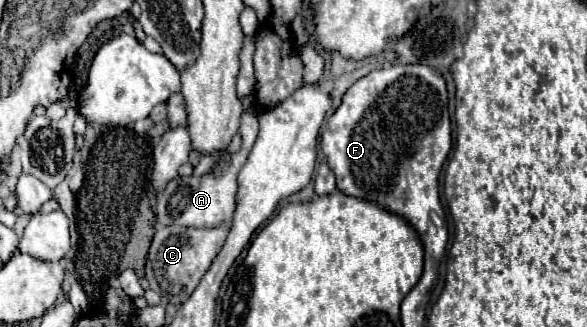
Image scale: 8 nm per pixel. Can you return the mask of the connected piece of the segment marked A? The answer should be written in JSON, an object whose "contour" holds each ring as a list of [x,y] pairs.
{"contour":[[[243,113],[241,115],[241,125],[243,125],[243,147],[239,153],[225,157],[219,163],[219,169],[213,169],[211,173],[203,175],[201,179],[197,177],[177,177],[167,185],[167,189],[157,197],[155,205],[155,217],[159,225],[185,225],[185,227],[195,227],[195,229],[209,229],[213,225],[227,225],[231,221],[231,215],[235,211],[235,193],[237,193],[237,173],[243,167],[247,153],[251,151],[257,133],[259,133],[259,123],[255,113]]]}

